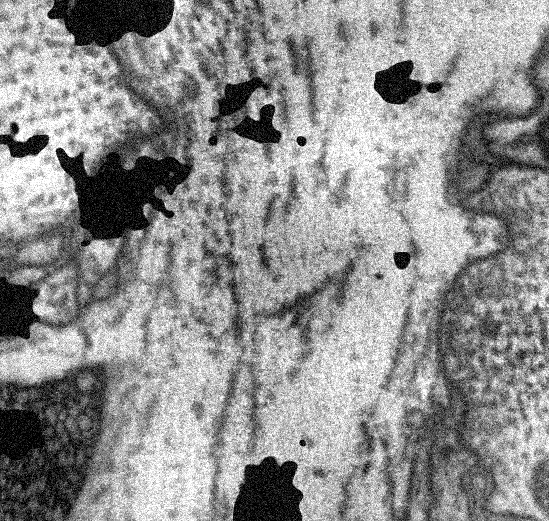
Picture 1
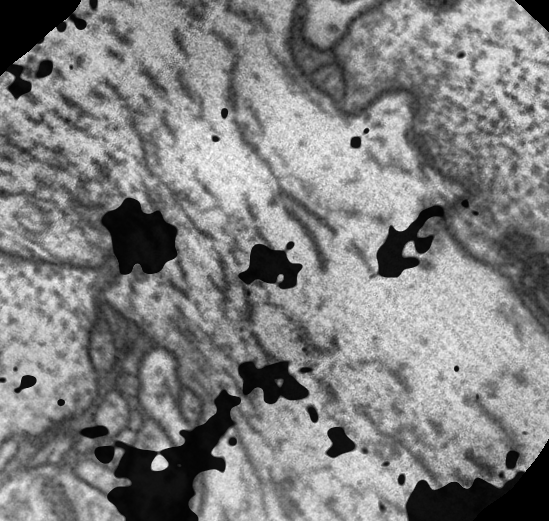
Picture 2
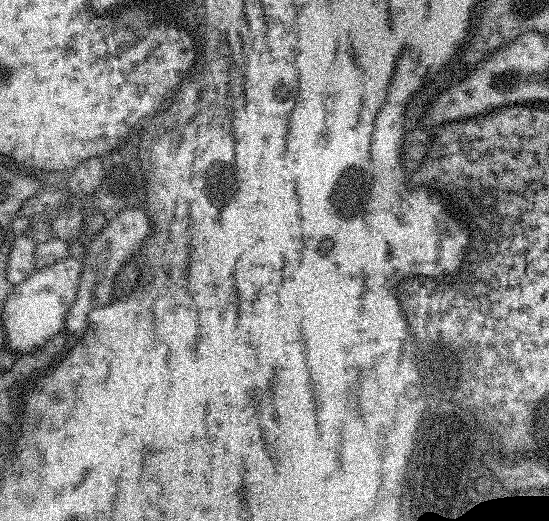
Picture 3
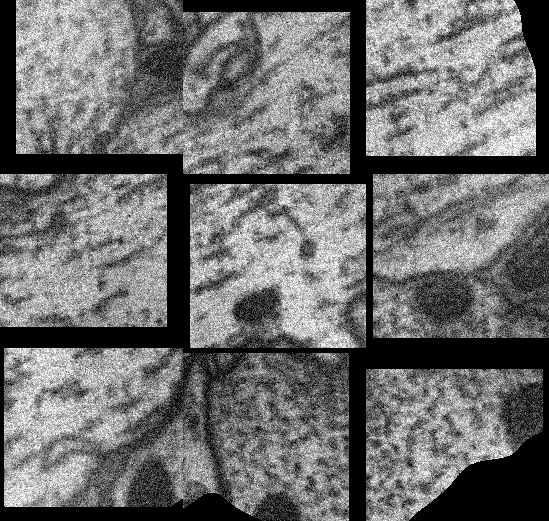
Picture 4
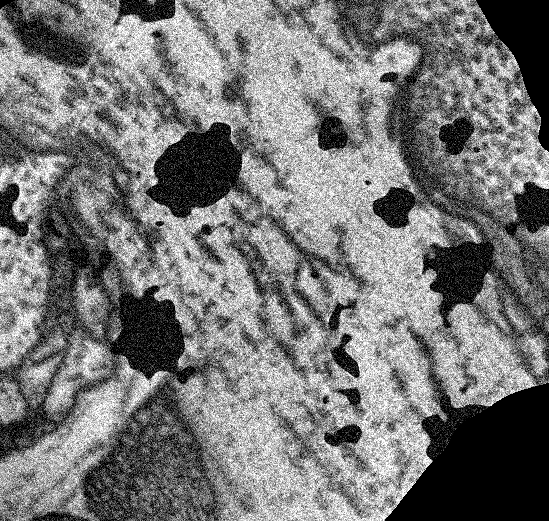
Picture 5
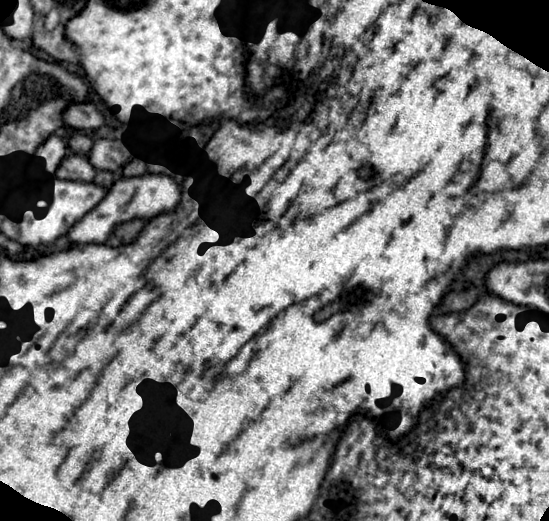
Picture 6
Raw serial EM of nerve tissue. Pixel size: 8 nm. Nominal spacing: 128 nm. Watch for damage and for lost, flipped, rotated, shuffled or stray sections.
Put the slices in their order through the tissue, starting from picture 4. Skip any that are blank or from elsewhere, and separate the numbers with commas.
4, 3, 6, 2, 1, 5

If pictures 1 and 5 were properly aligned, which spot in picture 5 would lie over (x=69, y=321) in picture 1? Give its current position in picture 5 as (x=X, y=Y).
(x=111, y=377)

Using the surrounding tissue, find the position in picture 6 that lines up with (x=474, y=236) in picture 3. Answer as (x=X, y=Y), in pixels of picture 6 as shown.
(x=441, y=402)

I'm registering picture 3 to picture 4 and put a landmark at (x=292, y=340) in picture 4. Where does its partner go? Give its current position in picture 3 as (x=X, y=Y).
(x=401, y=207)

